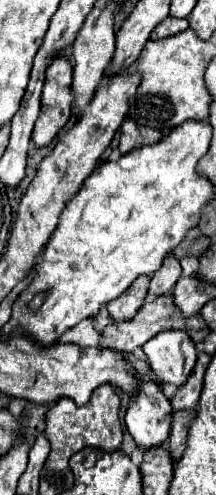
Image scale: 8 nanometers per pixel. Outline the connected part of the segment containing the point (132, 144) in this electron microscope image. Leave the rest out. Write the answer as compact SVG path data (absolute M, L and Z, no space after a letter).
M125 118L123 126L121 126L121 144L119 144L119 150L121 150L121 154L127 154L127 152L131 152L137 146L155 144L159 140L161 140L161 132L159 130L141 128L141 126L133 124L131 118Z

